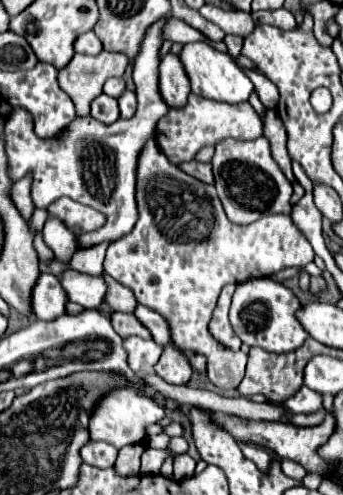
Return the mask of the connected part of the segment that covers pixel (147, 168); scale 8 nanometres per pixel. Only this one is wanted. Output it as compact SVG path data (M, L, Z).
M156 141L146 145L146 151L142 151L142 159L138 161L136 201L140 217L126 237L114 241L108 247L104 271L118 283L132 289L138 303L158 311L168 319L172 327L172 343L176 347L206 355L208 379L216 387L236 389L244 377L246 353L236 353L212 337L208 323L216 307L216 297L220 295L222 287L230 283L242 283L250 277L270 277L286 267L306 267L314 259L314 251L308 239L302 235L302 231L298 231L298 227L288 215L266 215L250 225L232 223L230 219L226 219L224 207L216 195L214 185L202 183L186 175L182 169L170 165L166 155L158 149Z

